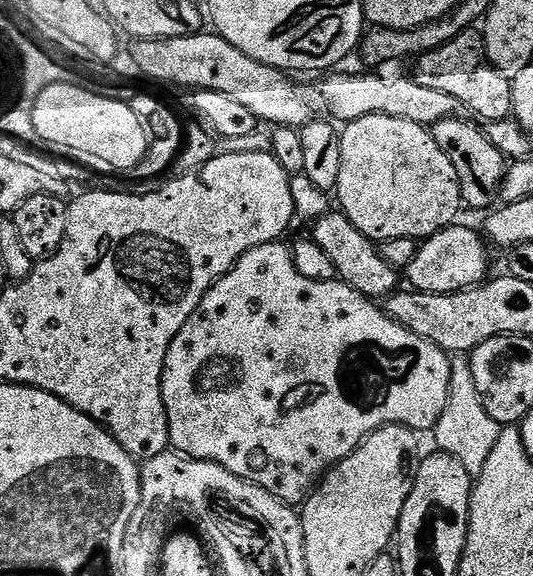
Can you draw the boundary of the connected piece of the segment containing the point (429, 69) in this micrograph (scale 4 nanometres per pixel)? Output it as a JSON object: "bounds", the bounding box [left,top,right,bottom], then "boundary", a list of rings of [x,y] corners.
{"bounds":[412,29,514,124],"boundary":[[[471,29],[452,37],[448,45],[440,45],[440,49],[417,56],[414,65],[412,77],[417,83],[440,93],[448,93],[448,97],[456,97],[463,109],[471,111],[469,114],[475,120],[487,124],[511,118],[514,109],[511,76],[492,65],[486,52],[486,37],[481,30]]]}

